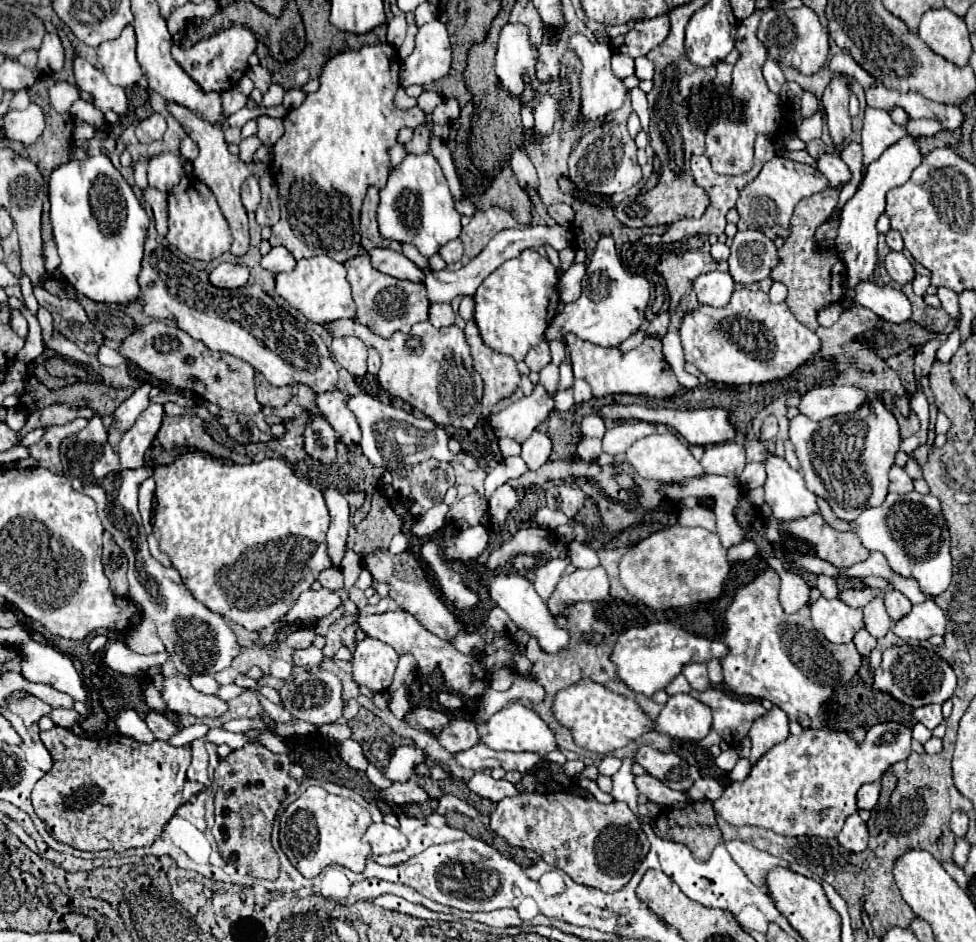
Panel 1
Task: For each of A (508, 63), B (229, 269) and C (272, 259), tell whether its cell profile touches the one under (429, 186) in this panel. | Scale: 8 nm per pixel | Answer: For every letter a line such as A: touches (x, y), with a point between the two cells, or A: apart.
A: apart
B: apart
C: apart

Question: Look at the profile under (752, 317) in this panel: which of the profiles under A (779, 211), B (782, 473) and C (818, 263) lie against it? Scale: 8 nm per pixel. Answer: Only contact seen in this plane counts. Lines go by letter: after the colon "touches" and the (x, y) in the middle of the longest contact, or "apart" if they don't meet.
A: apart
B: apart
C: touches (797, 318)

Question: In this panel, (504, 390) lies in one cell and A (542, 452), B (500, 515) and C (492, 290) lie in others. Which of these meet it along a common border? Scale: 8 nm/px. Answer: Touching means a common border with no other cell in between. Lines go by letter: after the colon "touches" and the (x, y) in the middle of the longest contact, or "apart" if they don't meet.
A: apart
B: apart
C: touches (489, 346)

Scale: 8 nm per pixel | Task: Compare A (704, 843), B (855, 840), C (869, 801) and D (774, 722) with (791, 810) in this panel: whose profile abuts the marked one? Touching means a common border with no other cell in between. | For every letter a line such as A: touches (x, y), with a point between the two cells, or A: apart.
A: touches (713, 808)
B: touches (844, 823)
C: touches (859, 788)
D: touches (771, 747)

